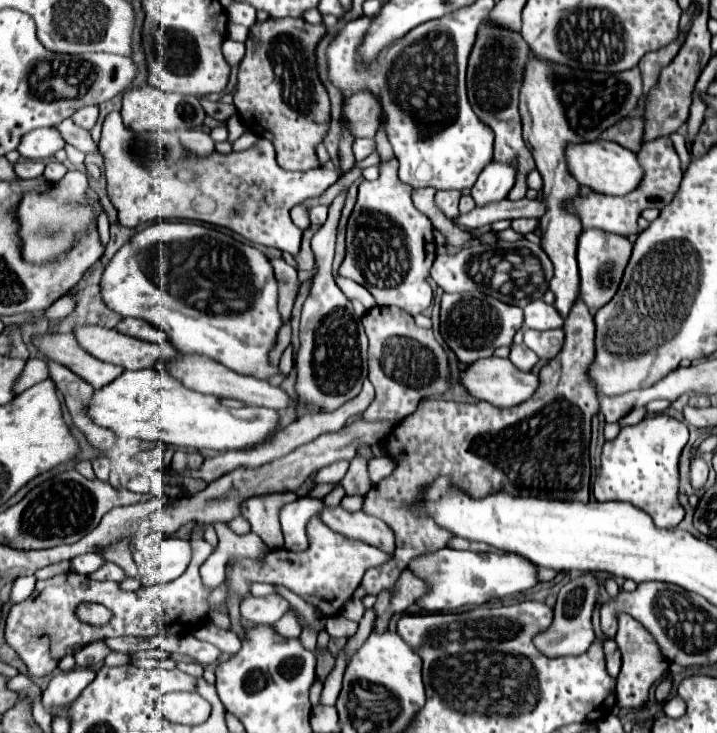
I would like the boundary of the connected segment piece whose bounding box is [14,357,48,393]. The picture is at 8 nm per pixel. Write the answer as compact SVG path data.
M36 357L36 359L28 359L24 371L22 371L22 377L18 379L18 383L14 385L14 391L16 393L22 393L24 389L36 385L38 381L44 381L48 377L48 367L46 367L46 359L42 357Z

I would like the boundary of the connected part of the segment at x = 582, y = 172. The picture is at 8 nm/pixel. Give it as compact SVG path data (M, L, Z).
M598 139L594 143L572 145L570 149L566 149L566 153L568 153L566 157L570 161L570 171L580 181L580 185L586 185L598 193L626 195L632 189L636 189L640 185L640 181L644 179L644 169L642 169L642 163L638 161L636 153L630 149L624 149L622 145L618 145L614 141Z

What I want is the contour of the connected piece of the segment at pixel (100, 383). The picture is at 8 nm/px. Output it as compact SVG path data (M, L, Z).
M46 333L42 337L36 337L34 343L38 345L40 353L44 353L48 359L66 365L70 371L88 381L94 389L106 387L108 383L118 379L120 373L124 373L122 367L100 361L92 357L88 351L84 351L80 343L74 339L74 333Z

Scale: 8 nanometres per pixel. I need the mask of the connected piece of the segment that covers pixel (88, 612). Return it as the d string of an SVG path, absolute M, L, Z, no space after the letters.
M80 603L76 607L76 615L82 623L88 623L88 625L106 625L110 623L112 619L112 611L106 609L104 605L98 605L98 603Z

